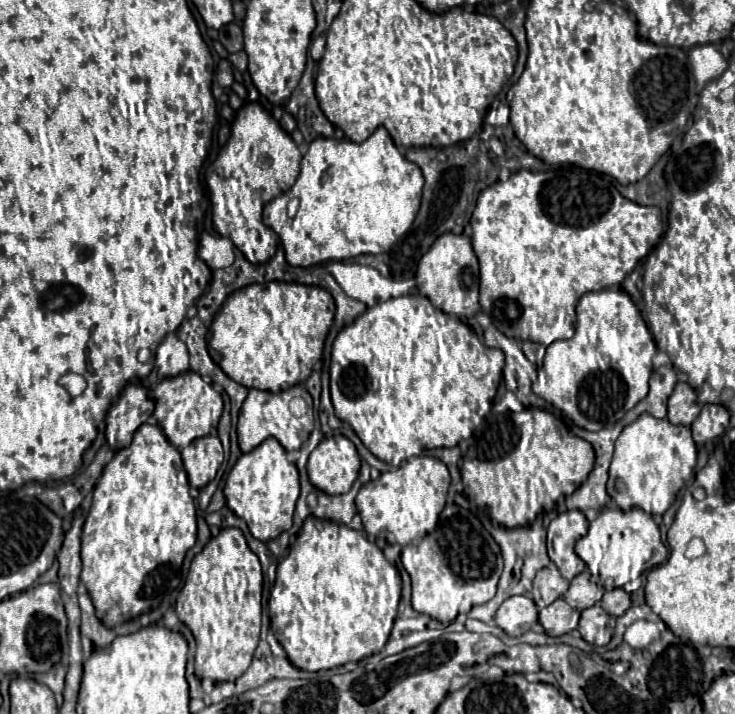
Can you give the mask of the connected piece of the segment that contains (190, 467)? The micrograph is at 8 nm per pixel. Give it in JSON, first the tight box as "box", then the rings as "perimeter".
{"box":[181,435,223,489],"perimeter":[[[207,435],[183,447],[181,457],[189,477],[189,485],[195,489],[201,489],[215,479],[217,469],[223,463],[223,447],[219,437]]]}

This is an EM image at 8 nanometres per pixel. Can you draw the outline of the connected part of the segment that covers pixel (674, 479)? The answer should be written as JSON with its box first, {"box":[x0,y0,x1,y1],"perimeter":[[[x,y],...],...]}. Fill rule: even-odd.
{"box":[607,413,697,515],"perimeter":[[[649,413],[639,415],[629,423],[619,439],[615,441],[615,453],[609,467],[607,493],[615,499],[617,507],[627,511],[633,507],[643,509],[649,515],[663,515],[677,493],[683,489],[685,481],[693,477],[697,451],[690,427],[671,425],[667,419],[657,419]],[[621,477],[627,485],[625,493],[615,491],[615,479]]]}

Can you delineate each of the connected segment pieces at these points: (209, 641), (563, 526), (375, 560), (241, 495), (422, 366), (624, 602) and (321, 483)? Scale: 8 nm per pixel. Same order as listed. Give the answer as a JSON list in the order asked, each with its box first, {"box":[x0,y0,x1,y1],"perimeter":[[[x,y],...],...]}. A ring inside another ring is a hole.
[{"box":[177,529,263,683],"perimeter":[[[223,529],[217,537],[213,537],[199,555],[195,555],[191,563],[191,571],[185,587],[177,597],[177,617],[191,629],[197,651],[195,651],[195,675],[199,679],[213,679],[215,683],[235,681],[241,677],[251,665],[253,653],[259,643],[261,629],[261,589],[263,589],[263,573],[257,555],[247,547],[241,529]]]},{"box":[547,511,589,579],"perimeter":[[[581,511],[559,513],[547,527],[547,553],[551,561],[559,567],[565,579],[573,579],[585,569],[583,559],[575,553],[575,543],[589,529],[589,521]]]},{"box":[268,515,401,669],"perimeter":[[[311,515],[289,555],[277,565],[277,581],[268,601],[271,631],[295,667],[333,669],[383,649],[399,599],[401,577],[375,543],[361,531]]]},{"box":[223,437,299,541],"perimeter":[[[269,437],[251,453],[239,457],[239,461],[227,475],[223,493],[227,507],[237,517],[245,519],[251,535],[259,541],[271,541],[277,539],[283,531],[291,529],[293,511],[299,497],[299,473],[297,467],[287,459],[285,449],[279,445],[279,441]]]},{"box":[329,295,503,467],"perimeter":[[[403,295],[367,309],[337,335],[329,367],[331,401],[335,415],[353,427],[363,445],[377,459],[397,467],[425,449],[455,447],[461,439],[473,438],[475,427],[491,411],[503,363],[503,353],[485,347],[469,325],[441,313],[423,295]]]},{"box":[599,589,631,617],"perimeter":[[[611,589],[611,591],[605,591],[605,595],[603,595],[603,599],[601,599],[599,605],[609,615],[619,617],[619,615],[623,615],[631,607],[631,597],[623,589]]]},{"box":[309,437,359,495],"perimeter":[[[325,437],[309,455],[309,481],[329,495],[343,495],[357,479],[359,465],[359,453],[347,437]]]}]

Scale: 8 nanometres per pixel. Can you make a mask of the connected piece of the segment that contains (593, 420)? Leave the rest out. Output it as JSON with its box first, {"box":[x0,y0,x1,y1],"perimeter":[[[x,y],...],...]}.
{"box":[532,288,657,431],"perimeter":[[[621,288],[593,291],[583,295],[577,303],[575,335],[565,341],[555,341],[547,347],[543,365],[538,371],[532,390],[555,409],[565,413],[577,427],[583,427],[587,431],[599,431],[623,419],[623,415],[647,395],[649,377],[653,371],[653,357],[656,354],[657,347],[653,343],[647,323],[639,315],[629,295]]]}

